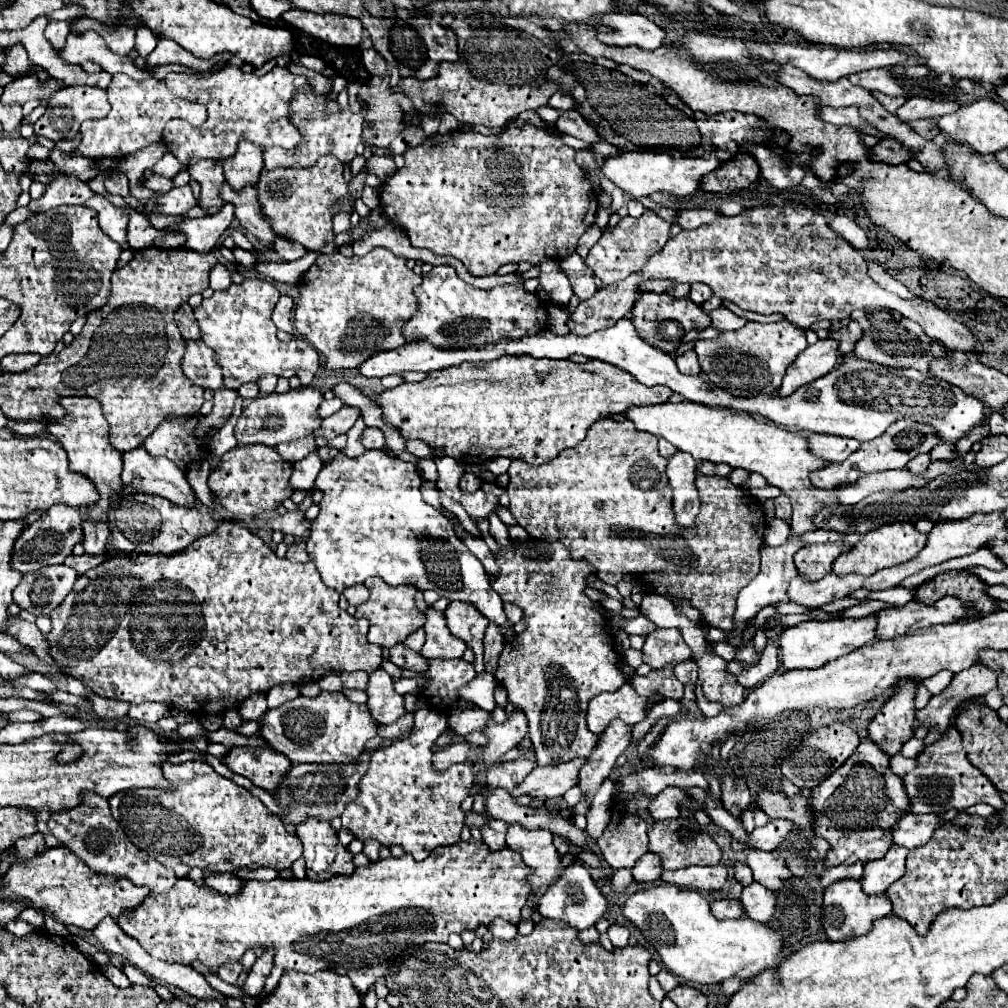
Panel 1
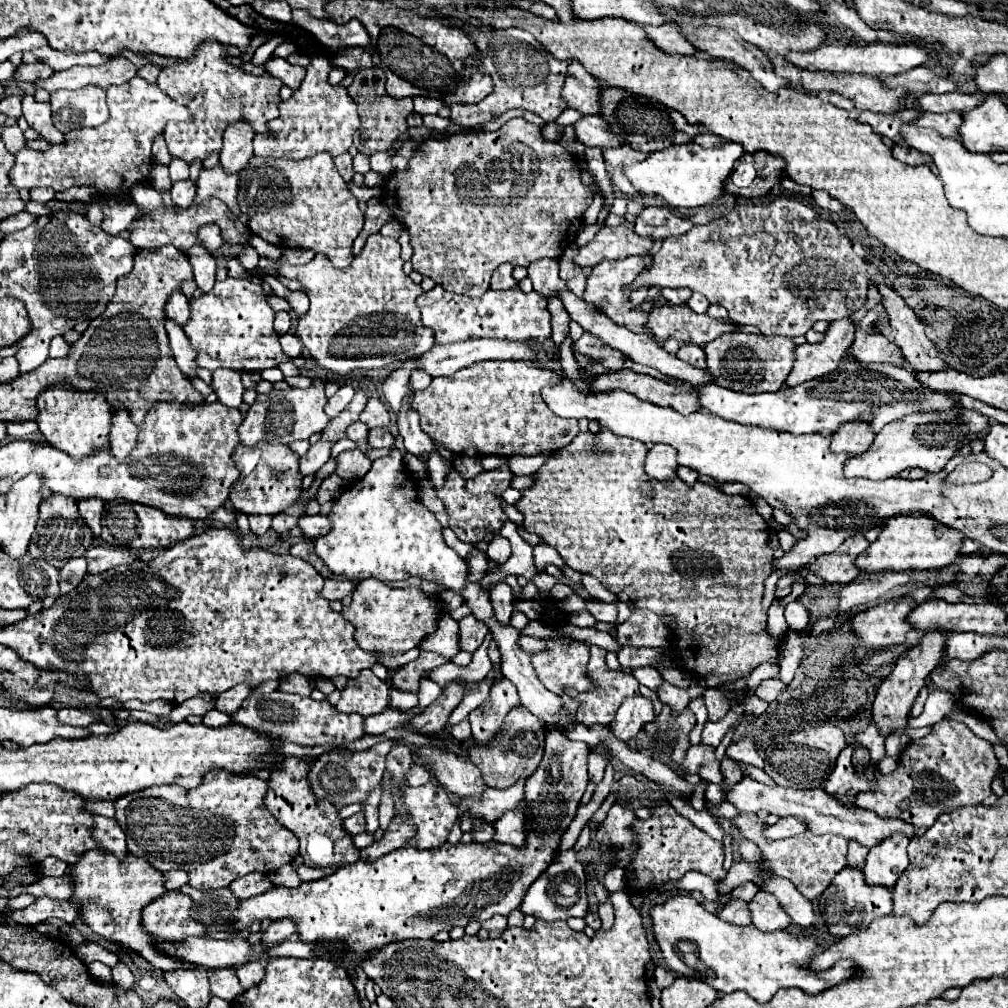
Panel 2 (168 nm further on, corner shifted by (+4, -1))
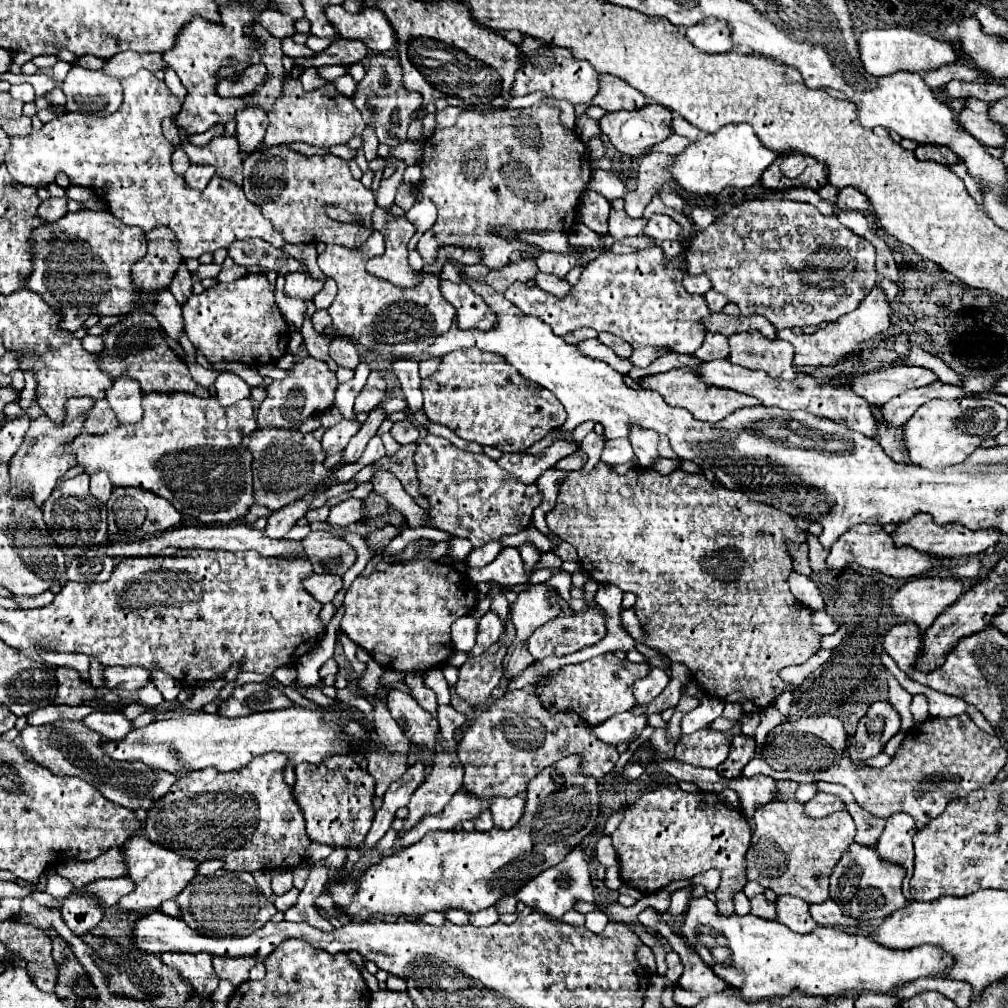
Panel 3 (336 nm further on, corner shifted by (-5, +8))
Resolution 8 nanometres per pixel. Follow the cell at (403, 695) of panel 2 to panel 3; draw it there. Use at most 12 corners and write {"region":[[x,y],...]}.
{"region":[[438,706],[438,748],[412,794],[404,832],[438,814],[462,788],[454,732],[468,720]]}

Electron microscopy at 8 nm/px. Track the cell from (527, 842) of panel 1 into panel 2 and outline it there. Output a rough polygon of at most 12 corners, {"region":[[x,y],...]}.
{"region":[[507,811],[493,825],[493,841],[521,849],[527,817]]}

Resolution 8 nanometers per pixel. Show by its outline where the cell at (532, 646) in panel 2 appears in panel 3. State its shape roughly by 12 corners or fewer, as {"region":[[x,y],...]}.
{"region":[[584,582],[586,612],[560,614],[528,638],[536,660],[572,654],[606,634],[594,606],[598,584]]}

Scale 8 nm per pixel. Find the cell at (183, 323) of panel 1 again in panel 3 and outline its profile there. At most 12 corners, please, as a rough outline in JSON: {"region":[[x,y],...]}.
{"region":[[184,262],[176,270],[170,292],[180,304],[192,294],[192,278]]}

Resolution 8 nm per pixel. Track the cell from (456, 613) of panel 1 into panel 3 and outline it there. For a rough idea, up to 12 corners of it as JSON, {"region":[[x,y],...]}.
{"region":[[498,614],[480,618],[476,646],[468,656],[486,652],[506,630]]}

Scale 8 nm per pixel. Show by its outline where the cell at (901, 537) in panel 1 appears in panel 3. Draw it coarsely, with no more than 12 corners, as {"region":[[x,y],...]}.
{"region":[[916,514],[898,524],[896,546],[962,558],[998,544],[998,530],[934,524]]}

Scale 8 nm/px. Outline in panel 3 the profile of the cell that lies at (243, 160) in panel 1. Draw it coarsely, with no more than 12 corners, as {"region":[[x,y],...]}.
{"region":[[258,106],[236,112],[242,154],[264,140],[268,116]]}

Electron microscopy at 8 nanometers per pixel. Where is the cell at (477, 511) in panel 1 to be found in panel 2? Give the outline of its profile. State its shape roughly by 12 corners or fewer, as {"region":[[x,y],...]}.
{"region":[[455,469],[437,495],[449,527],[477,543],[507,521],[493,495],[469,495]]}

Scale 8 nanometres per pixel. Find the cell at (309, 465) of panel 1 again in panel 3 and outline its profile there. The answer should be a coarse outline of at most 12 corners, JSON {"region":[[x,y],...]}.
{"region":[[342,418],[324,432],[328,454],[344,450],[360,422]]}

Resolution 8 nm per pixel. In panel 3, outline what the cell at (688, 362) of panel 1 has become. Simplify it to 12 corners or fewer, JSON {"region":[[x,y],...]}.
{"region":[[706,334],[696,358],[710,362],[728,358],[728,338]]}

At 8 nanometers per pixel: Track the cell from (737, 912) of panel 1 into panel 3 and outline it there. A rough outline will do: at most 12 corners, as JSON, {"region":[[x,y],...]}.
{"region":[[762,894],[752,898],[752,914],[776,920],[776,908]]}

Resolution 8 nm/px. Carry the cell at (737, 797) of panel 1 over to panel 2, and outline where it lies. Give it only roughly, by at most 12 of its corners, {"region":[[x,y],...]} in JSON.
{"region":[[721,759],[721,787],[733,787],[743,779],[739,763]]}

